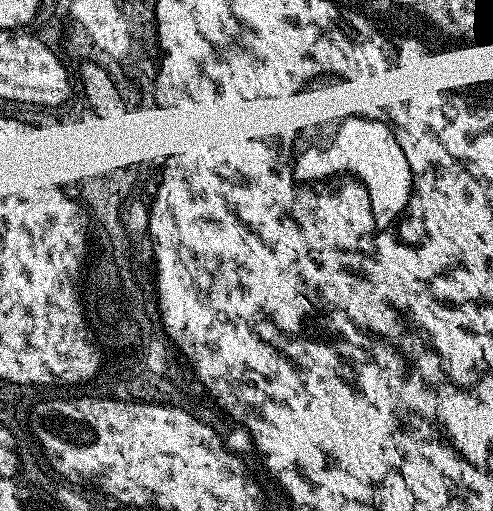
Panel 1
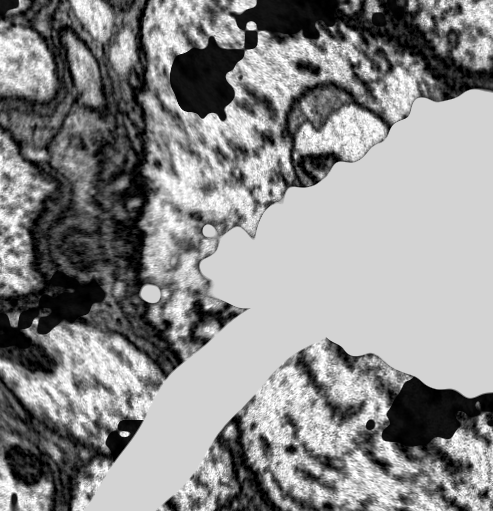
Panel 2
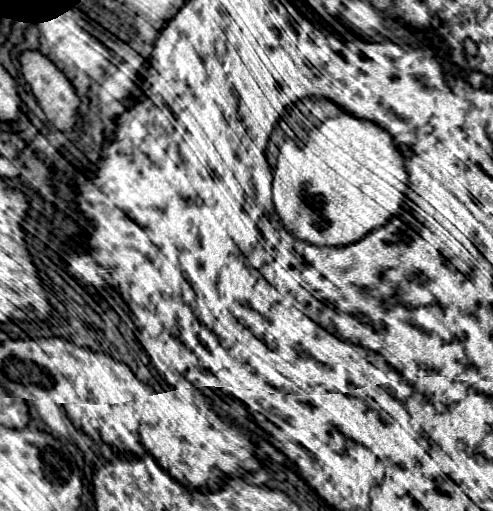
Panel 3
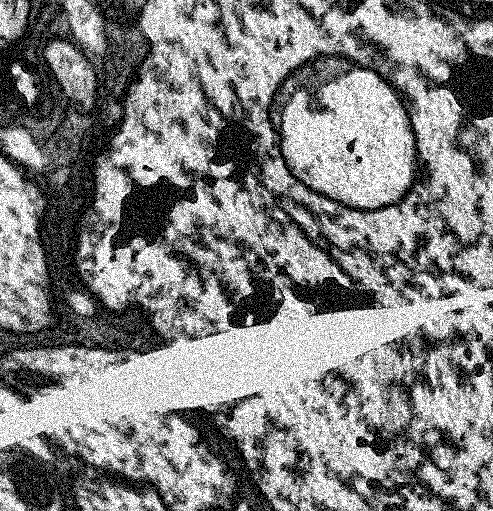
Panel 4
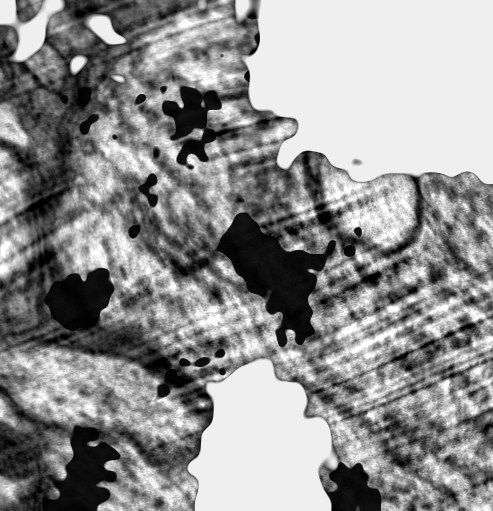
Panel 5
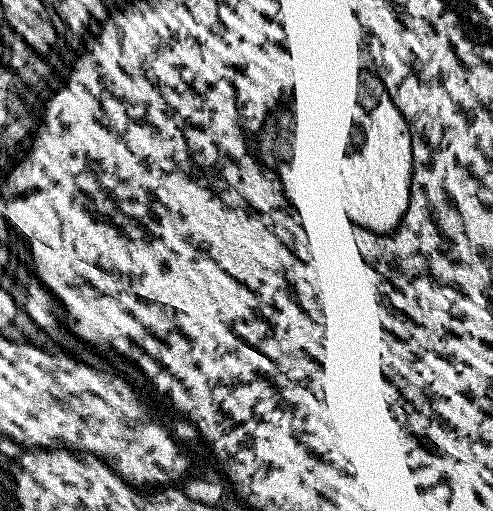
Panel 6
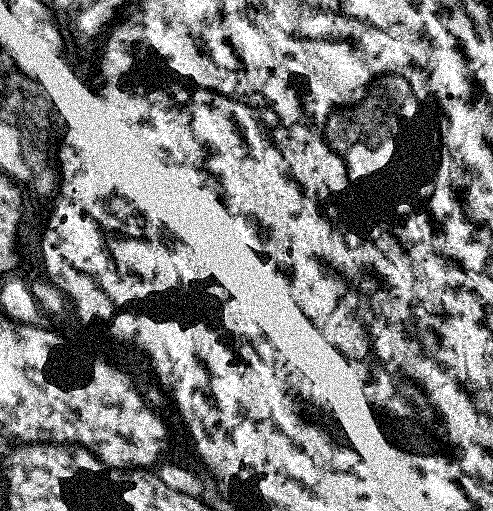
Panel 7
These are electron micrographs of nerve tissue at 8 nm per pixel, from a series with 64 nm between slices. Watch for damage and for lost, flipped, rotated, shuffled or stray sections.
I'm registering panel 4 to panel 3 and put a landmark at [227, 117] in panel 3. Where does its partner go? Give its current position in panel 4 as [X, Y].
[225, 77]

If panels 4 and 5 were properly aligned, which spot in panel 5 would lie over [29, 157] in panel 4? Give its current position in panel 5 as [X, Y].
[17, 139]

